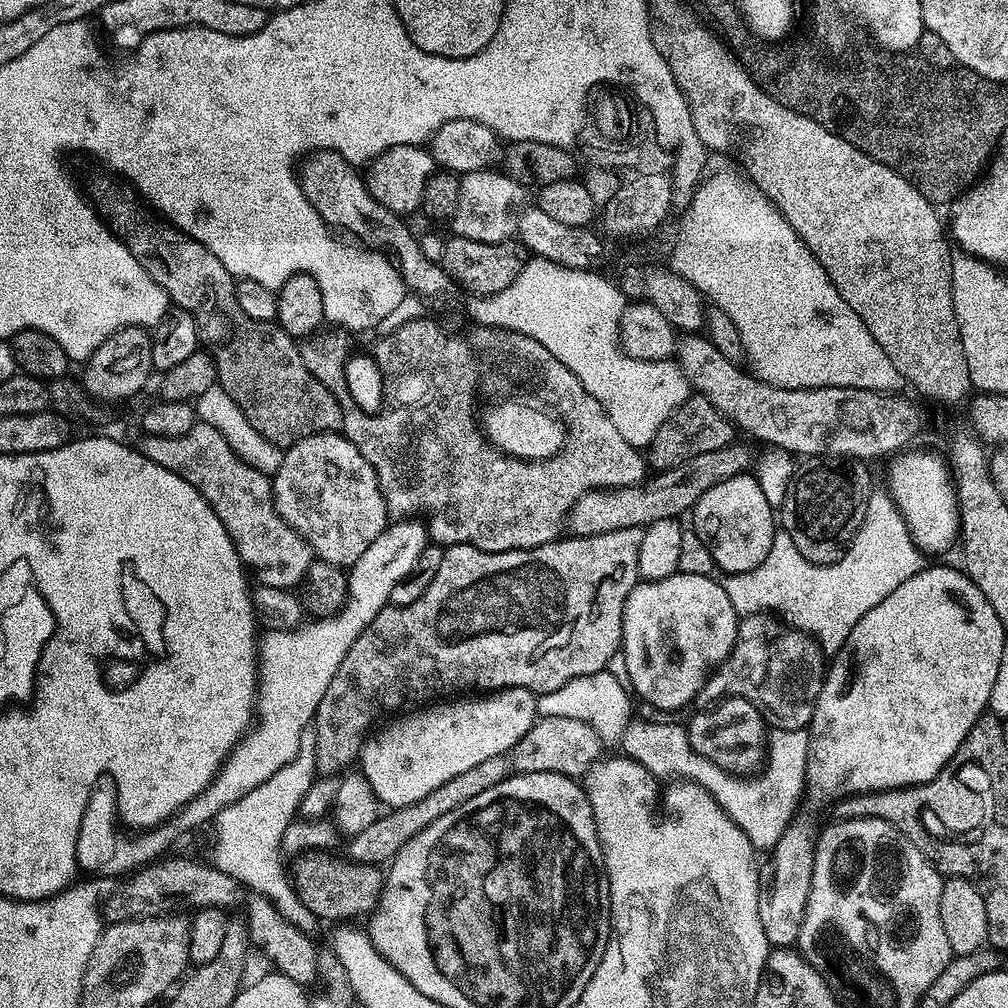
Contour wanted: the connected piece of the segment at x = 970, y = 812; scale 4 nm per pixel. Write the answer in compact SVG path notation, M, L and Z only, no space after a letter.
M980 762L963 763L956 769L953 767L947 774L941 775L934 784L934 787L937 788L936 797L933 800L925 799L923 801L920 813L922 822L926 822L929 837L966 838L966 824L976 824L983 829L988 826L986 816L995 817L997 815L994 794L991 792L992 776L989 775L987 767Z

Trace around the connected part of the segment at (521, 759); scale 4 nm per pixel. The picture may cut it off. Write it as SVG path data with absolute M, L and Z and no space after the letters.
M540 716L536 723L516 743L510 755L517 773L549 772L573 778L583 778L602 759L602 741L596 729L578 718L550 718Z

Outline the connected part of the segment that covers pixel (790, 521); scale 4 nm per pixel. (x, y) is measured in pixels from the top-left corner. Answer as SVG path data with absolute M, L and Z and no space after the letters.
M829 456L805 464L808 465L801 472L799 469L788 481L787 488L783 489L784 505L781 508L779 505L778 520L782 525L782 531L793 539L794 544L806 559L814 564L832 564L835 560L842 559L859 527L862 526L868 499L874 493L872 476L868 473L869 465L855 458Z

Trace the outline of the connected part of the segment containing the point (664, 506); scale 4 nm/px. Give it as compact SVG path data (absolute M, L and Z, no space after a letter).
M733 442L727 444L725 448L710 450L706 454L698 454L689 460L683 460L678 466L665 468L655 473L656 477L647 479L643 484L635 488L615 488L613 490L596 489L582 496L572 507L570 513L571 531L578 536L593 536L594 534L610 534L610 530L626 530L627 528L645 529L654 522L663 520L675 520L691 513L695 508L698 498L706 494L712 486L718 486L720 482L726 479L732 479L735 476L745 475L752 464L752 452L744 444Z

